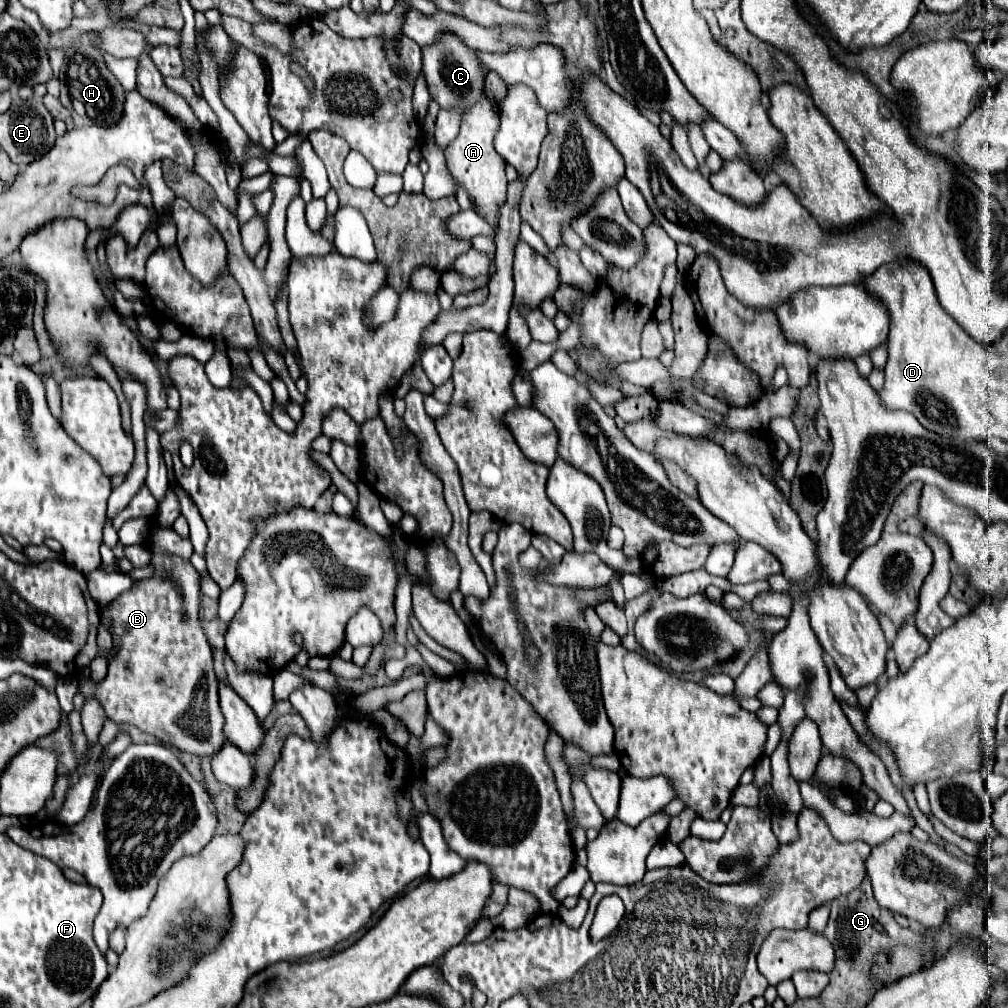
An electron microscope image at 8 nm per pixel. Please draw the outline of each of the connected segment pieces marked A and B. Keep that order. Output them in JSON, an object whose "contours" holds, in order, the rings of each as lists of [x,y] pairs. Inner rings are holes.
{"contours":[[[[484,98],[478,109],[470,109],[470,113],[462,115],[458,137],[444,149],[448,169],[454,180],[468,191],[474,213],[492,227],[498,227],[500,209],[506,203],[506,183],[508,183],[504,173],[504,161],[494,149],[498,125],[500,125],[498,107],[488,98]]],[[[154,553],[152,563],[156,567],[154,577],[138,581],[130,591],[122,593],[102,609],[102,623],[112,623],[112,635],[118,653],[114,655],[114,661],[110,661],[108,673],[100,683],[92,685],[92,679],[86,679],[78,685],[78,691],[84,695],[84,699],[94,697],[104,707],[106,717],[116,723],[132,723],[142,731],[178,747],[180,751],[198,757],[214,757],[226,743],[226,735],[224,715],[218,701],[218,681],[212,669],[212,649],[198,619],[198,571],[192,563],[170,555]]]]}

